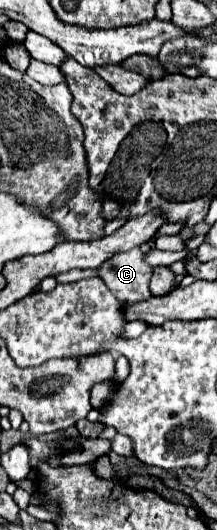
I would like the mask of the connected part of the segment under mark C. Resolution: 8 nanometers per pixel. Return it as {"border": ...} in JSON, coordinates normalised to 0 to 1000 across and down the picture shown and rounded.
{"border":[[[608,466],[590,474],[525,477],[452,504],[452,523],[562,572],[636,572],[700,560],[682,542],[700,504],[664,492],[664,485],[673,481],[645,466]]]}

